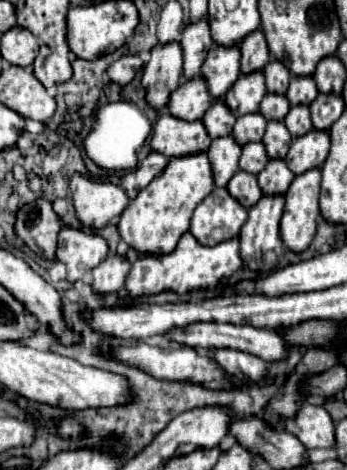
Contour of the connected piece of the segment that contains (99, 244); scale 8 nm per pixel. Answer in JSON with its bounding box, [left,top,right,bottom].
[56,225,108,281]

